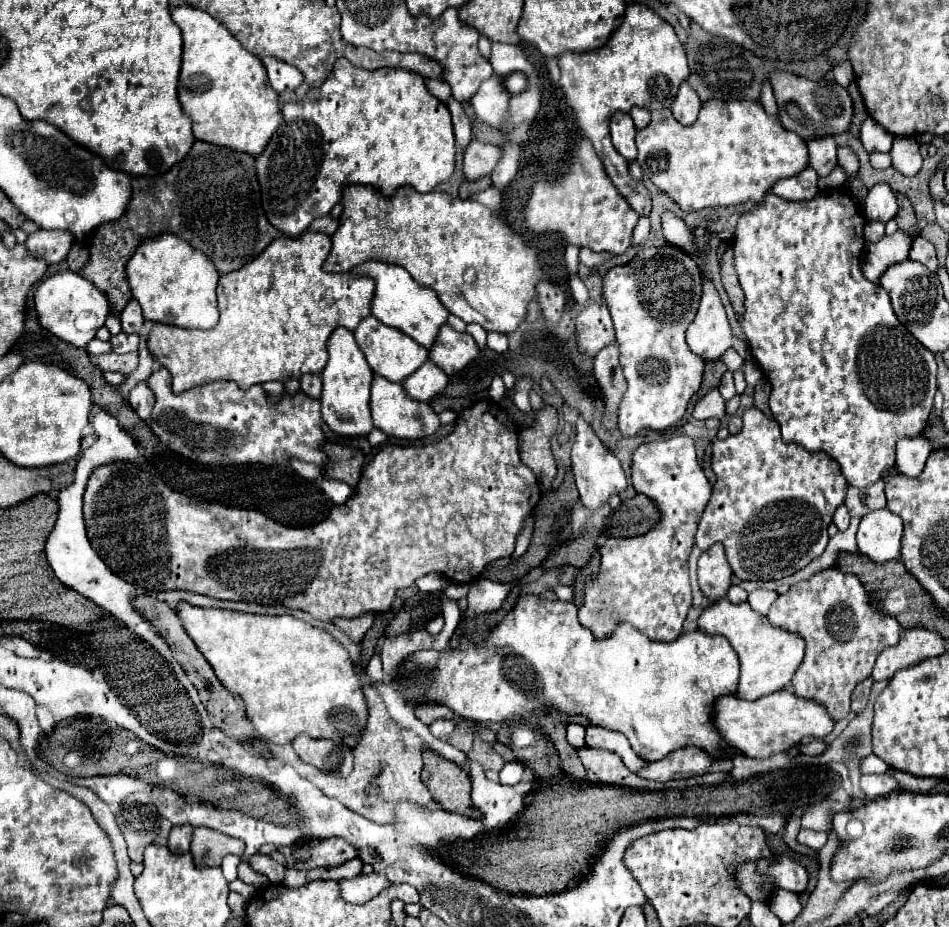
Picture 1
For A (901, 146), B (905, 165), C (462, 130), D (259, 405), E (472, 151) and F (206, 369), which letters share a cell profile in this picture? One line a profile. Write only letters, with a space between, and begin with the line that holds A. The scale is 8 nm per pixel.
A B
C
D
E
F

